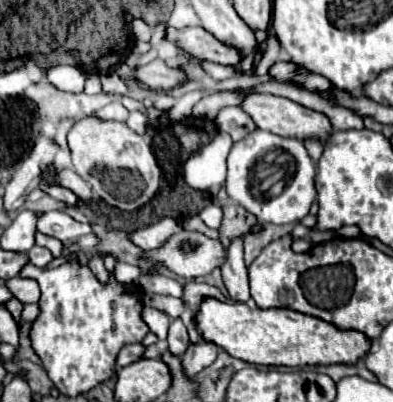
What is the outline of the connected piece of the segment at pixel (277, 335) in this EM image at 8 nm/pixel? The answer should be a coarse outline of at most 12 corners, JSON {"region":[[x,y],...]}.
{"region":[[206,298],[198,328],[258,366],[356,364],[372,340],[288,308]]}

